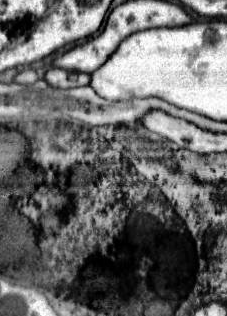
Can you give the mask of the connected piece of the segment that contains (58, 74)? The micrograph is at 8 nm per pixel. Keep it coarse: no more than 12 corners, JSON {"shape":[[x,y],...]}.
{"shape":[[53,67],[45,73],[49,85],[67,89],[89,85],[87,73]]}

